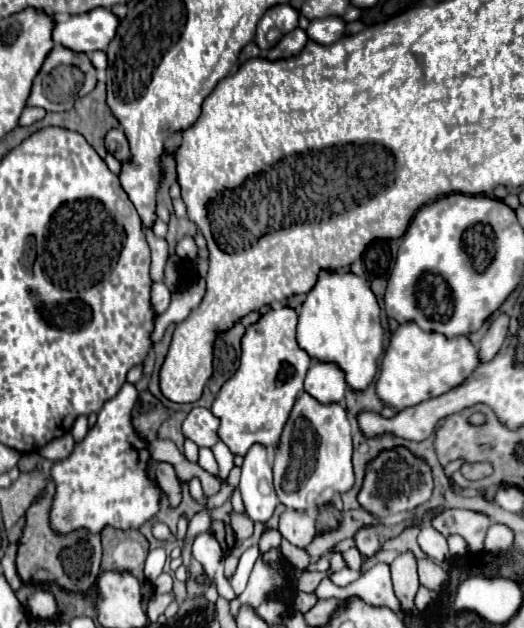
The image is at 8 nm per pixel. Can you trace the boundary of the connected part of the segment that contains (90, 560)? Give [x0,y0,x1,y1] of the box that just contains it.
[16,485,102,591]

